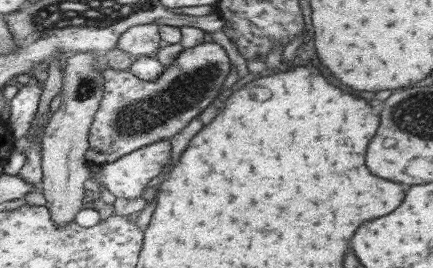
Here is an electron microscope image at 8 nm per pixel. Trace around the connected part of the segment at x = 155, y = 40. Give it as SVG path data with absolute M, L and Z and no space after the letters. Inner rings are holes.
M146 24L128 28L119 38L118 47L134 57L156 56L164 45L161 27L158 24Z

